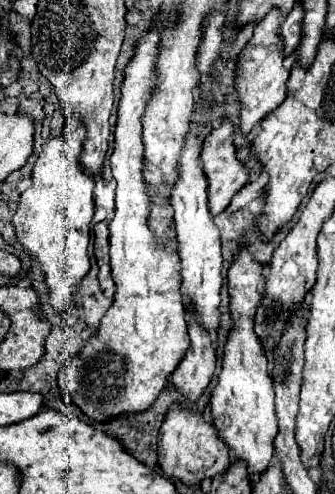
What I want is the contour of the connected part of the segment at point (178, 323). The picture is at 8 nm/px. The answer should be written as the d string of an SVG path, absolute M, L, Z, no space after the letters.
M156 19L154 27L140 39L136 45L134 57L126 67L126 79L122 83L122 99L118 107L118 123L116 123L116 147L110 157L112 175L118 183L116 187L116 213L110 221L110 269L112 279L116 283L114 303L106 311L106 315L100 321L98 331L92 335L92 339L78 351L76 357L72 357L58 373L58 385L62 389L66 405L76 405L84 415L88 415L94 421L110 421L118 415L136 415L140 411L146 411L152 407L160 391L168 385L168 377L176 369L176 365L184 359L184 353L188 351L190 339L188 339L188 325L184 319L184 305L180 295L180 257L178 257L178 241L170 241L168 245L162 245L156 241L154 233L148 227L148 213L150 213L150 193L146 189L144 177L142 177L142 115L146 101L152 95L152 79L154 79L154 65L158 57L158 45L160 45L160 31L158 31L160 19Z

